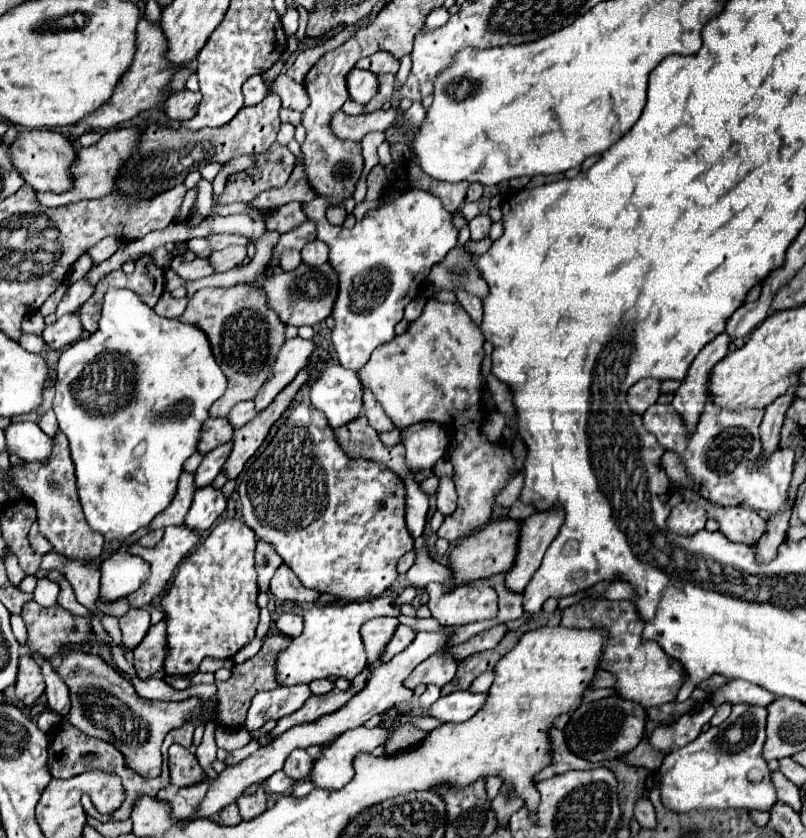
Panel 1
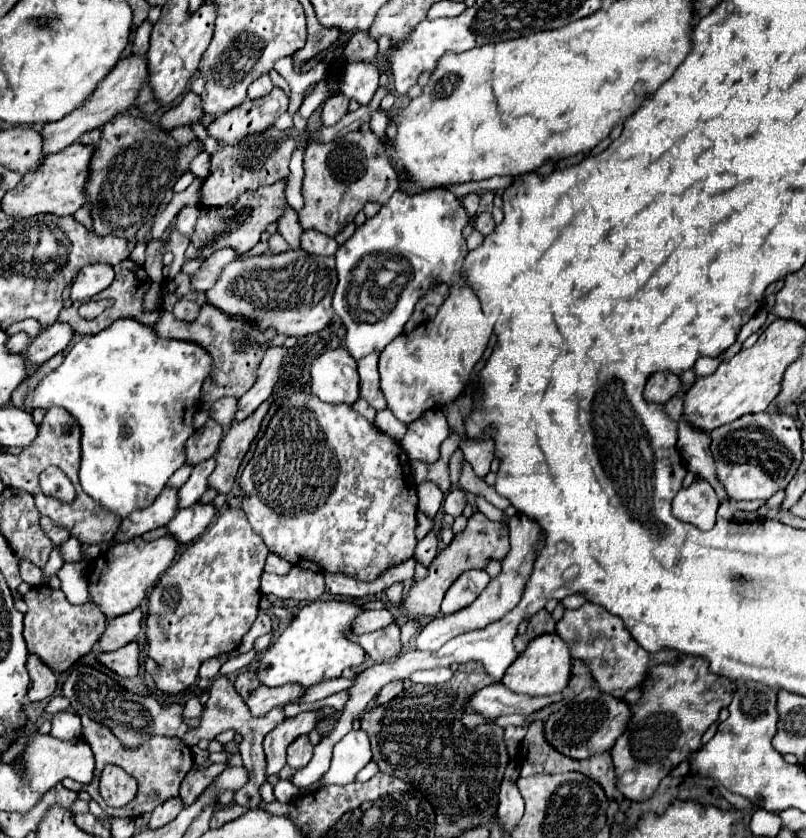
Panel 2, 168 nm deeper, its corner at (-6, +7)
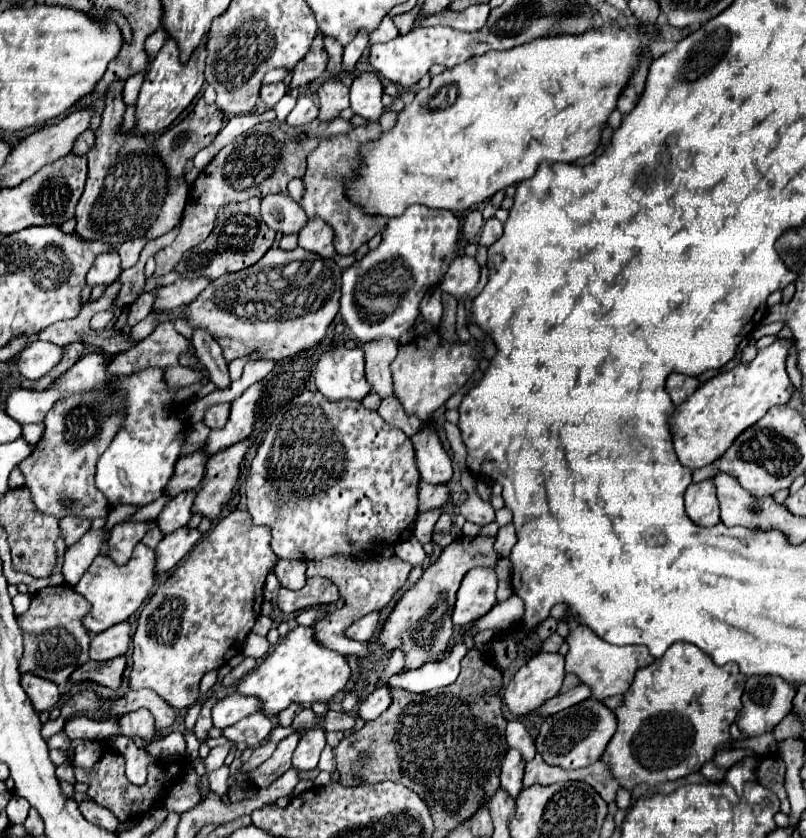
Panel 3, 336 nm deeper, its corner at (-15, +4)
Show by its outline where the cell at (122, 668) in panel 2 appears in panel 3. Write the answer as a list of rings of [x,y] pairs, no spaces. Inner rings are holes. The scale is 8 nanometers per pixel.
[[[114,657],[108,661],[88,661],[72,673],[70,681],[96,681],[100,685],[118,689],[126,669],[126,657]]]

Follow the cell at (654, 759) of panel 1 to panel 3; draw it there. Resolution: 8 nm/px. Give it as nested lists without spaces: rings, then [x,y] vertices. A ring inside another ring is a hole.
[[[674,643],[660,659],[652,665],[640,669],[632,687],[624,695],[624,703],[614,711],[618,717],[618,729],[608,743],[602,761],[606,761],[612,769],[612,775],[618,779],[620,787],[632,791],[636,785],[646,783],[648,787],[656,787],[666,781],[674,781],[680,777],[698,771],[706,761],[712,759],[716,749],[724,749],[730,745],[730,723],[736,719],[738,709],[742,707],[740,697],[744,691],[746,677],[740,675],[734,663],[718,667],[710,655],[698,649],[692,643]]]

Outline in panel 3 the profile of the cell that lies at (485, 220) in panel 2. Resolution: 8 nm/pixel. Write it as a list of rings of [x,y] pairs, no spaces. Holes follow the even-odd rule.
[[[492,217],[492,219],[488,219],[488,221],[484,223],[484,227],[482,227],[480,245],[490,247],[494,241],[500,239],[500,235],[502,235],[502,223],[500,223],[496,217]]]

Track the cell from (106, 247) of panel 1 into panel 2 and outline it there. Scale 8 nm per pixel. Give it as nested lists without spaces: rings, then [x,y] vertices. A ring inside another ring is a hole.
[[[84,205],[73,214],[73,217],[77,222],[83,224],[86,228],[89,228],[90,232],[92,232],[92,218],[90,215],[90,206]]]

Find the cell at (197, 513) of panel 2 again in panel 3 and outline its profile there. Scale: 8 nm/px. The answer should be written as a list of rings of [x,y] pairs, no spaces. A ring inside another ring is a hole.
[[[188,525],[180,527],[174,533],[168,533],[156,547],[158,573],[164,573],[174,565],[178,565],[200,539],[202,539],[202,533],[198,529],[190,529]]]

